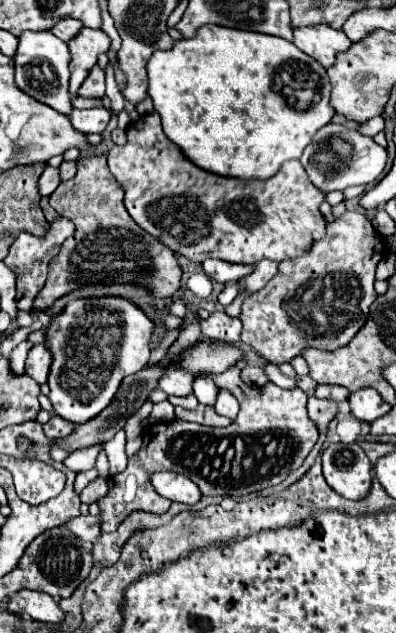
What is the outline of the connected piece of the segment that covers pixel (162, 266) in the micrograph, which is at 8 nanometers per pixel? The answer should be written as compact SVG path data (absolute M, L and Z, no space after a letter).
M92 155L92 157L84 157L78 159L78 173L74 179L64 181L50 197L50 205L62 215L68 217L76 223L76 233L64 241L60 255L56 259L52 259L50 263L50 271L48 271L48 281L44 285L44 289L36 295L34 303L32 303L32 311L44 311L48 307L52 307L52 303L68 293L72 293L74 289L82 287L82 285L110 285L110 283L128 283L128 285L138 285L148 289L156 299L168 299L174 297L176 293L180 293L180 285L182 285L182 267L176 259L176 253L172 253L166 245L162 245L160 241L156 241L152 235L144 233L144 229L140 229L132 217L128 215L128 211L124 209L124 189L120 187L120 183L112 177L112 173L108 171L106 165L106 155Z

